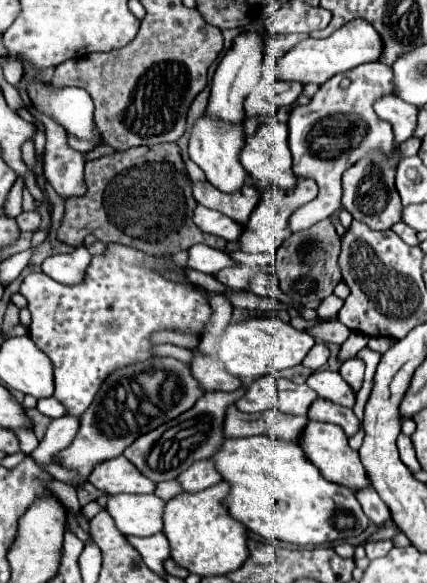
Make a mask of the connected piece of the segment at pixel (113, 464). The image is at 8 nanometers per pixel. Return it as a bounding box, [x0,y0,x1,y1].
[90,455,156,493]

